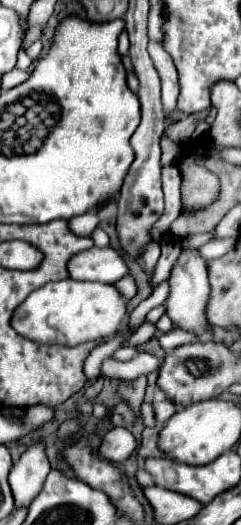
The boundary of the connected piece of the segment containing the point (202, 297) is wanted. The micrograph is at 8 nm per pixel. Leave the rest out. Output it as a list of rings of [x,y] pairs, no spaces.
[[[184,247],[170,277],[170,297],[166,301],[166,315],[172,319],[176,327],[182,331],[194,333],[196,341],[212,341],[212,329],[206,319],[206,305],[210,301],[210,283],[206,273],[206,261],[198,255],[196,249]]]

